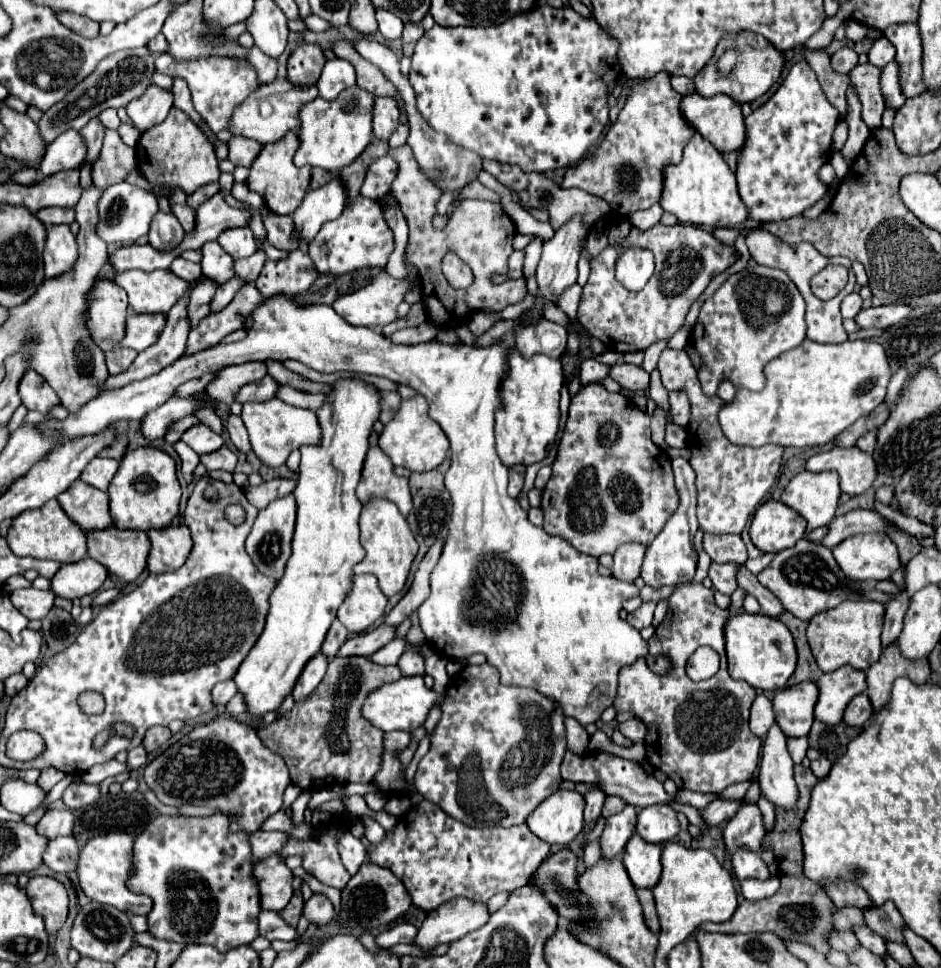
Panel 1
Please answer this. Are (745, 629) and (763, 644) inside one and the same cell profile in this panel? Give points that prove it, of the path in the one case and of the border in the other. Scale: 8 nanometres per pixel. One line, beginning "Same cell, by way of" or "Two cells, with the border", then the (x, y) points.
Same cell, by way of (765, 640)

